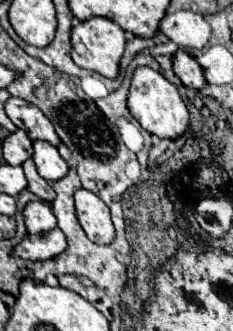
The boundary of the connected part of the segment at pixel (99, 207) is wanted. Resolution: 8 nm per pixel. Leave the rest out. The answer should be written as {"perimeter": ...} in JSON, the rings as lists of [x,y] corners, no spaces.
{"perimeter":[[[79,189],[75,193],[75,207],[77,207],[79,223],[93,243],[105,245],[115,239],[111,215],[107,211],[107,205],[99,199],[99,195],[87,189]]]}

